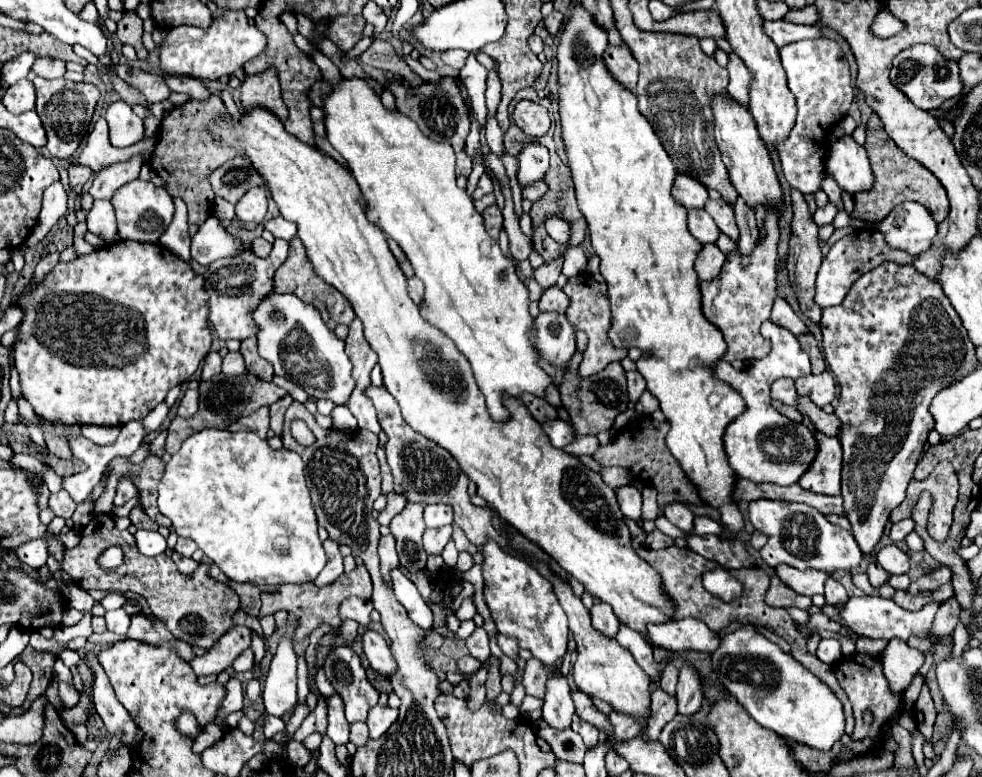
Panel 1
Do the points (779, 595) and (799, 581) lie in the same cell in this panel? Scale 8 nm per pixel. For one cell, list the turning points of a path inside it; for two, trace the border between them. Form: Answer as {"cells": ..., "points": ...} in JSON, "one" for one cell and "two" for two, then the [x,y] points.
{"cells":"two","points":[[776,573],[776,575],[779,575],[780,581],[783,581],[784,585],[792,588],[792,591],[811,597]]}

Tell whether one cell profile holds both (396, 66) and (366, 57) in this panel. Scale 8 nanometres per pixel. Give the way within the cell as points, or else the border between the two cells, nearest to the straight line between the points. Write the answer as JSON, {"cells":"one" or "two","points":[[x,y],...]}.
{"cells":"one","points":[[381,63]]}

